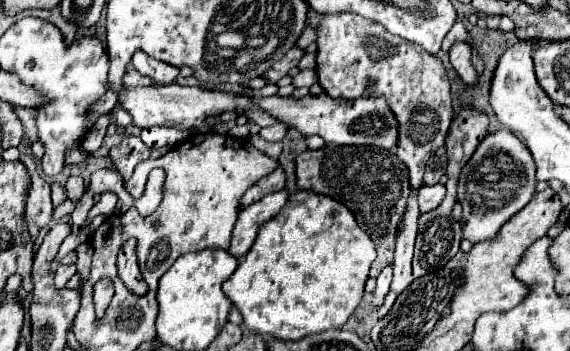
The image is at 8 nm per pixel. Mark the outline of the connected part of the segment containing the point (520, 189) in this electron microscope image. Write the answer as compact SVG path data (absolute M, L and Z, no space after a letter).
M509 130L487 134L463 166L457 182L457 200L463 204L463 236L471 244L493 240L499 228L531 202L535 186L535 162L525 142Z

